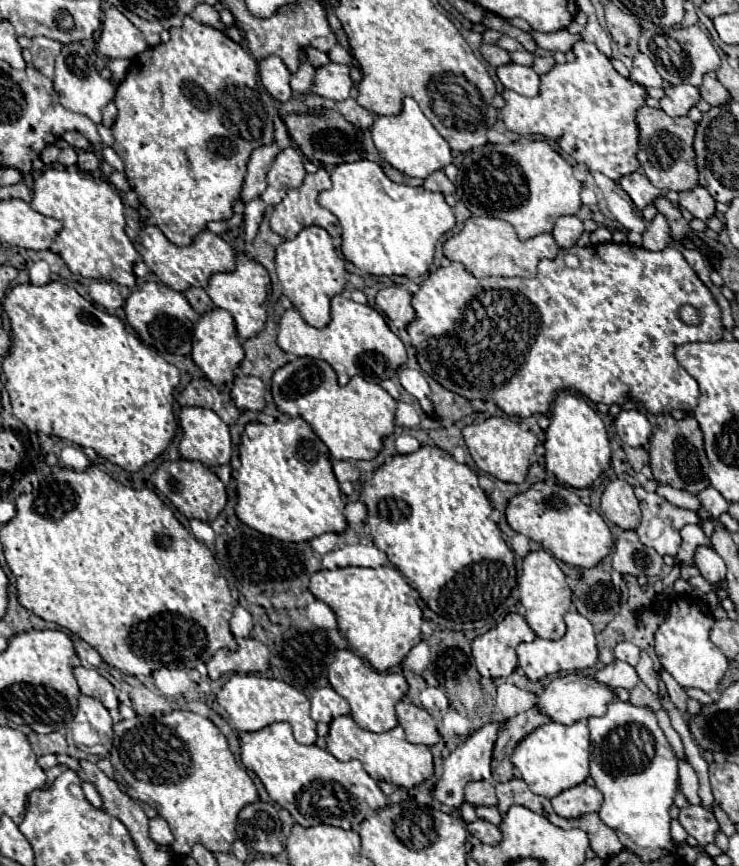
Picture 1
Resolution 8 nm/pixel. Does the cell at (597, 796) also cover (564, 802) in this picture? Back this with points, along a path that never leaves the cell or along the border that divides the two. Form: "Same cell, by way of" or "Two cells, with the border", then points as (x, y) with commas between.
Same cell, by way of (564, 798)

